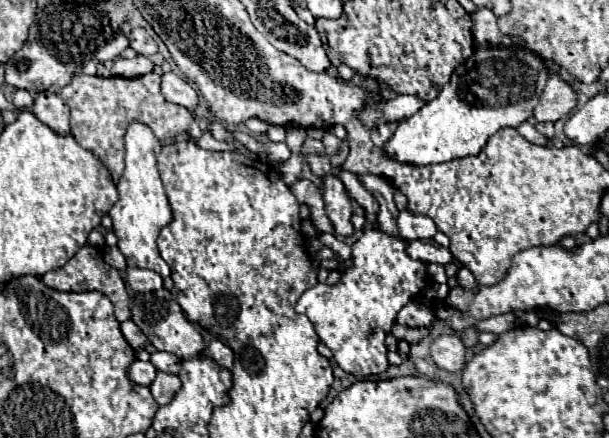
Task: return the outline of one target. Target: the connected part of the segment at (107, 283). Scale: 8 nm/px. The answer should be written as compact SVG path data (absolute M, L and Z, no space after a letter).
M84 244L62 268L50 270L42 276L42 282L54 290L62 290L62 292L88 292L88 290L98 290L102 294L106 294L110 298L110 302L114 304L114 314L118 322L124 322L130 318L130 298L126 292L126 284L120 276L120 272L112 266L108 266L100 254L98 248Z

